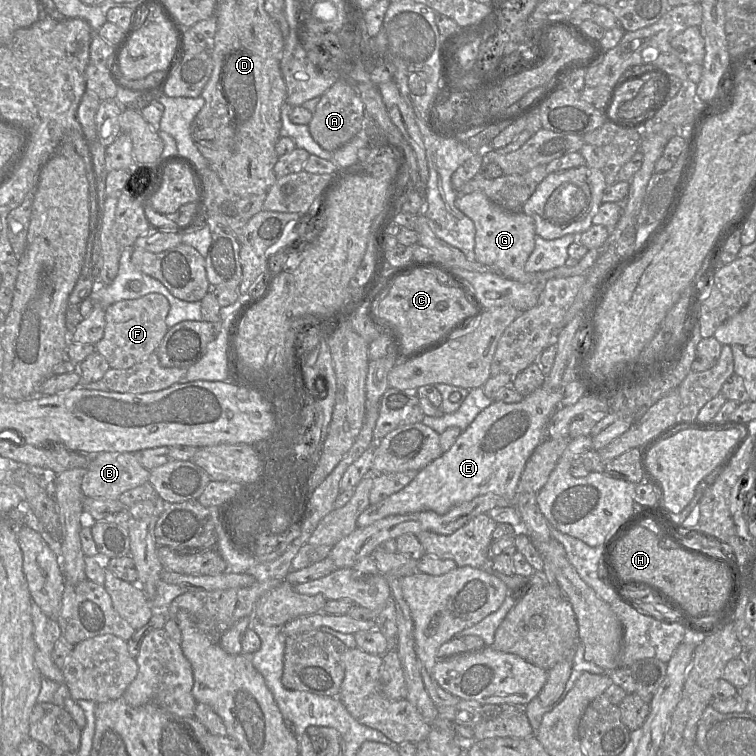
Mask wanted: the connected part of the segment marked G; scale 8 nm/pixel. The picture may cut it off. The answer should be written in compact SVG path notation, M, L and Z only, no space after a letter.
M482 192L458 196L456 206L475 225L474 253L476 261L494 269L494 272L490 273L500 274L505 278L520 283L545 283L552 278L575 275L585 275L586 277L587 271L594 265L600 254L599 248L590 249L574 267L563 265L547 271L529 273L525 271L524 266L535 247L536 232L533 218L522 211L512 213L503 209Z

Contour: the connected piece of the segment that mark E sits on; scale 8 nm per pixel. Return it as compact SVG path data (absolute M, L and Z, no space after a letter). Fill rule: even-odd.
M539 387L517 403L493 401L461 432L448 451L443 452L438 458L420 470L407 486L376 504L370 504L359 515L357 527L367 527L390 515L410 514L426 510L440 515L446 514L453 507L487 493L494 493L506 499L513 499L526 462L534 449L543 440L549 438L548 424L564 397L563 390L565 389L546 391L544 388Z

